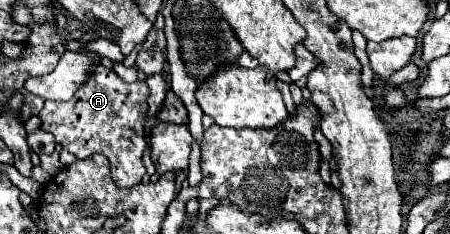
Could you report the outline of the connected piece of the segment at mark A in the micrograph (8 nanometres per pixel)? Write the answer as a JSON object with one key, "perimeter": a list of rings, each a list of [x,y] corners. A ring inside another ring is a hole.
{"perimeter":[[[96,64],[92,76],[76,90],[76,96],[68,102],[46,100],[40,110],[42,130],[52,132],[56,142],[76,158],[90,158],[92,154],[104,154],[110,160],[112,178],[120,188],[132,188],[140,184],[146,174],[142,164],[142,152],[146,148],[142,116],[148,110],[146,82],[126,84],[118,74],[102,64]]]}

